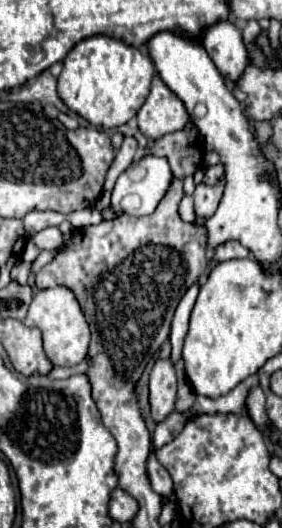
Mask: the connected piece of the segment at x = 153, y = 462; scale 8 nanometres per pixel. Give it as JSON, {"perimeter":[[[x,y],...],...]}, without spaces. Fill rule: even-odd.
{"perimeter":[[[151,452],[151,454],[149,454],[149,460],[147,460],[147,476],[149,476],[151,488],[153,488],[159,496],[169,496],[169,494],[173,492],[173,480],[171,480],[169,472],[157,462],[155,452]]]}

